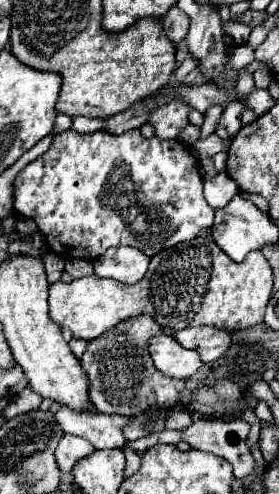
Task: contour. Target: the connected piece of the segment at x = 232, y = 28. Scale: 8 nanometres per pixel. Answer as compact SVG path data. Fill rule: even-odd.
M232 19L226 21L226 23L222 23L222 31L224 31L226 35L230 35L236 45L246 43L246 39L248 39L248 35L250 35L250 27L246 27L246 25L238 23L238 21L232 21Z

